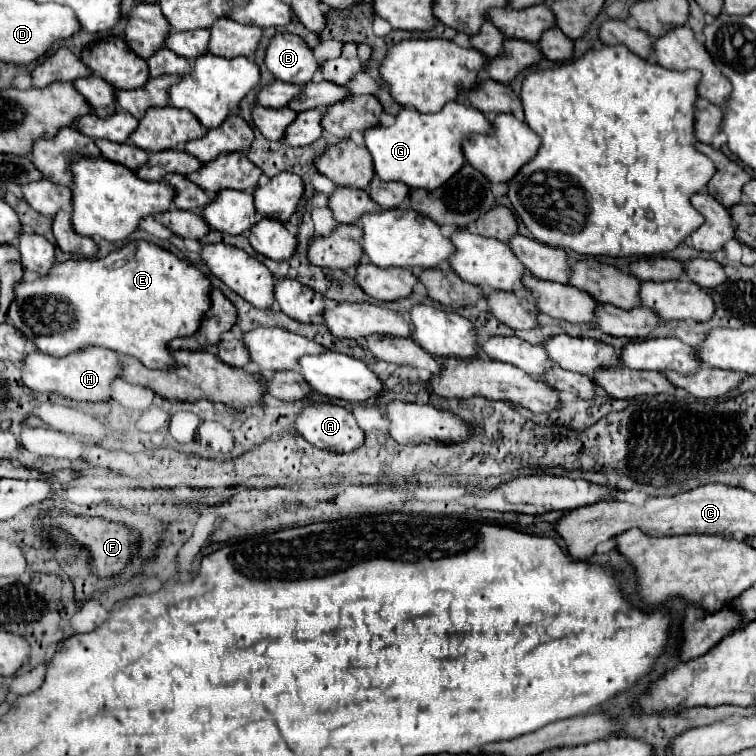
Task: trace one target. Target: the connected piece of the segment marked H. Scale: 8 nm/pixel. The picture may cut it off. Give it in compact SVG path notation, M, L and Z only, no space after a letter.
M82 348L82 352L72 352L64 358L56 358L56 356L48 356L44 352L32 352L26 356L26 360L22 362L22 382L36 390L36 392L54 392L60 394L64 398L72 398L72 400L90 400L90 402L98 402L98 400L106 400L110 396L110 384L118 378L120 374L120 358L116 352L106 350L106 348Z

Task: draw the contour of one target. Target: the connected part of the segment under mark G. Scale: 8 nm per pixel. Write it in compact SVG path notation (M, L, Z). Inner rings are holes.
M448 102L440 112L420 114L416 110L402 108L396 114L392 126L374 126L364 130L364 144L372 156L374 172L382 180L404 182L408 188L434 190L454 176L464 164L462 142L472 132L490 132L490 120L464 102Z

